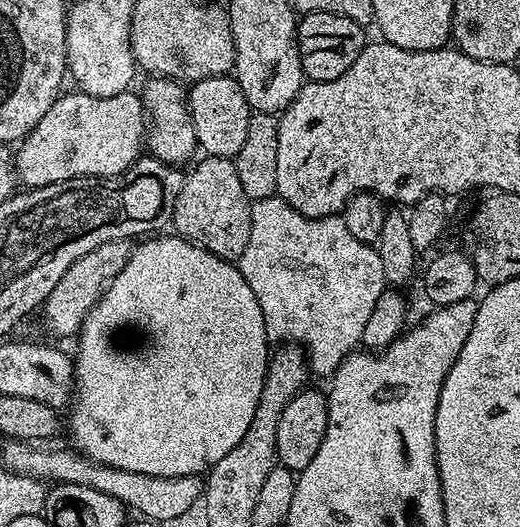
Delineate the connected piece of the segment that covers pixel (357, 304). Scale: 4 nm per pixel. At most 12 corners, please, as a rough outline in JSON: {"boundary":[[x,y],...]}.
{"boundary":[[252,202],[239,258],[270,342],[333,374],[387,287],[340,216]]}

